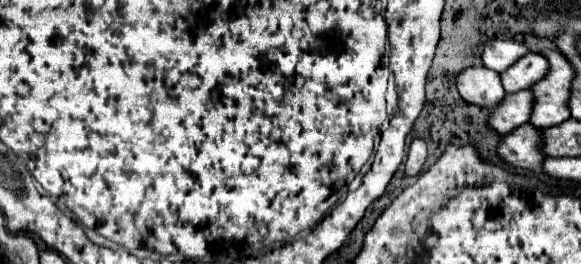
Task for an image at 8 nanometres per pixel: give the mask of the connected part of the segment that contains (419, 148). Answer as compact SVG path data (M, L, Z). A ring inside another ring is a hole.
M414 139L406 155L406 175L418 175L426 161L426 141Z

